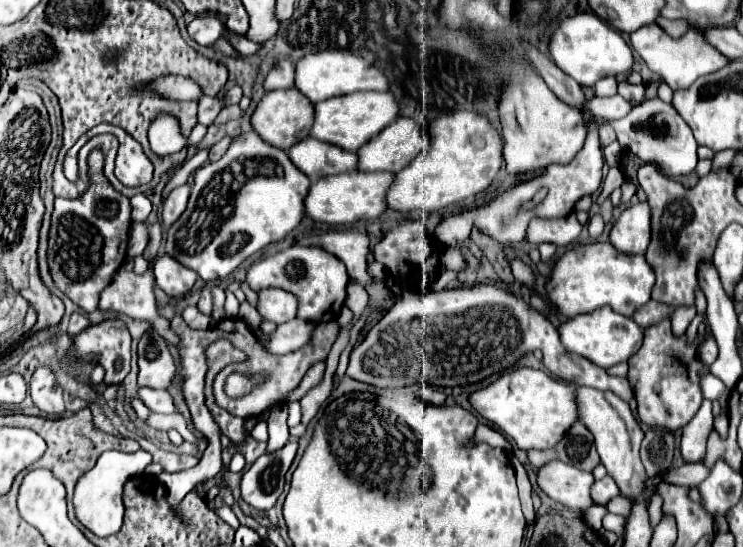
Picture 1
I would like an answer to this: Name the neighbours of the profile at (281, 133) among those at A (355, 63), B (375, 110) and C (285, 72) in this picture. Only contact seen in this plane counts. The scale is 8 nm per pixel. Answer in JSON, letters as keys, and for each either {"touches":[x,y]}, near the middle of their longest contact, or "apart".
{"A":{"touches":[304,94]},"B":{"touches":[314,119]},"C":{"touches":[280,88]}}

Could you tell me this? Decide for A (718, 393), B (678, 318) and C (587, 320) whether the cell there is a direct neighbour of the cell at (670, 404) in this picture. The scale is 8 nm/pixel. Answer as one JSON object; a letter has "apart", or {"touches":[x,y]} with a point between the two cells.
{"A":{"touches":[699,384]},"B":{"touches":[672,332]},"C":{"touches":[640,346]}}

